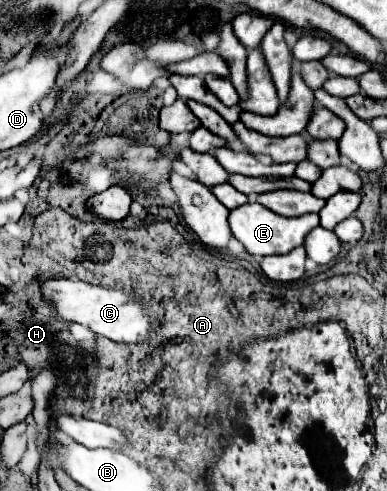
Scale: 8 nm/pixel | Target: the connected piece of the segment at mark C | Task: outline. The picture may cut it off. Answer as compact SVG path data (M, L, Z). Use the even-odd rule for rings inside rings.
M60 278L60 280L42 282L40 292L42 298L56 310L56 314L62 320L78 322L90 328L98 336L106 336L114 342L130 344L130 342L142 342L150 334L150 322L146 310L132 294L126 294L124 290L112 290L112 288L92 286L82 280Z

